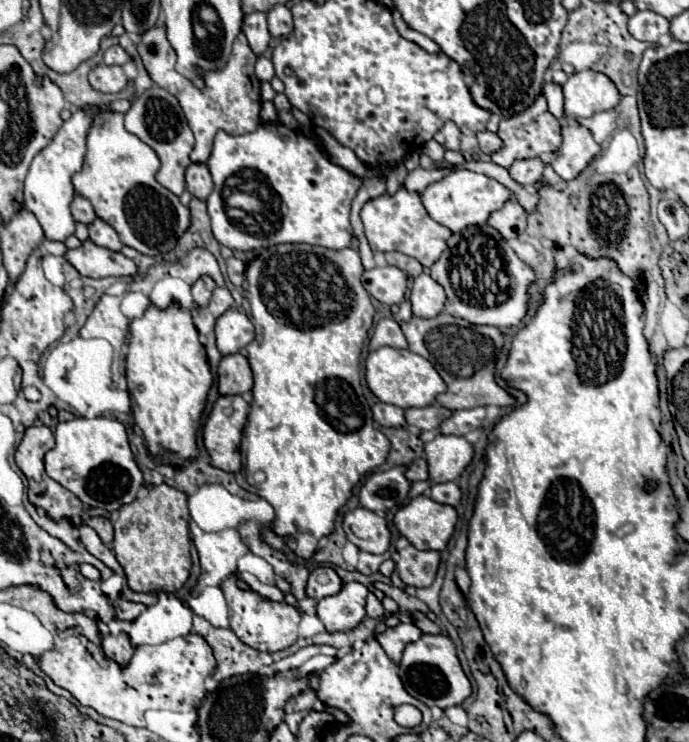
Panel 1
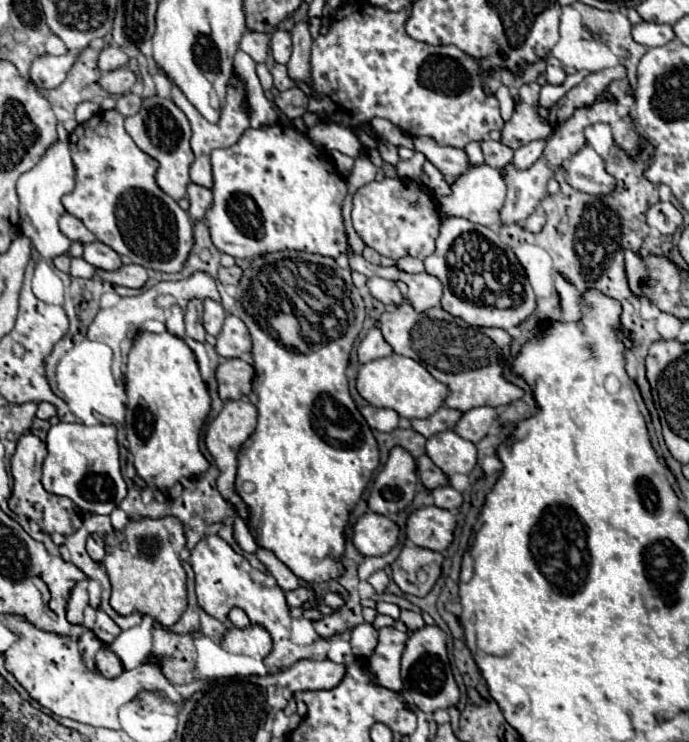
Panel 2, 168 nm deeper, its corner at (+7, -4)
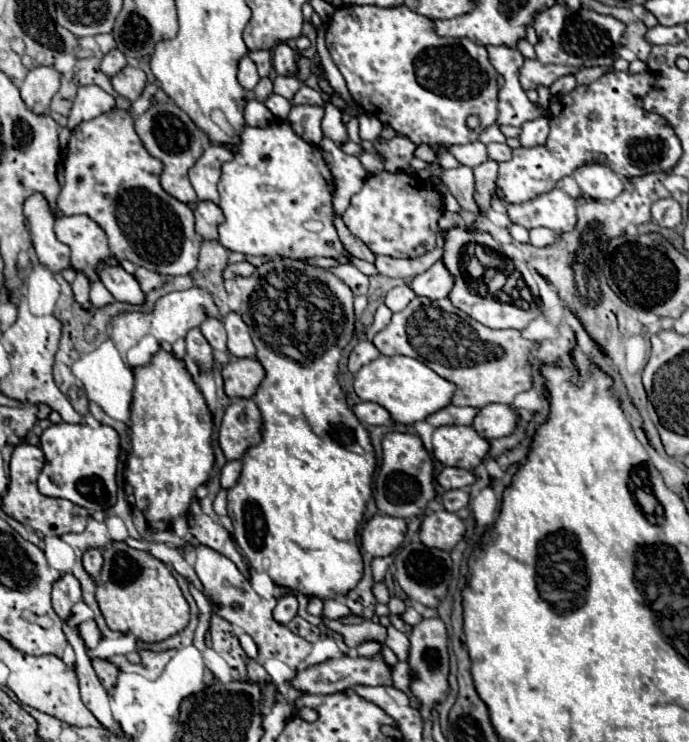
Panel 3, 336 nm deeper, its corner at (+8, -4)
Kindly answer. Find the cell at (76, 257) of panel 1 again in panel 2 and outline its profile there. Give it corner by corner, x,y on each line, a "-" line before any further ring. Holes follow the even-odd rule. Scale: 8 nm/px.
129,264
129,266
121,266
117,272
105,272
105,270
97,270
97,274
113,284
119,286
127,286
127,288
143,288
147,282
147,270
143,266
137,264

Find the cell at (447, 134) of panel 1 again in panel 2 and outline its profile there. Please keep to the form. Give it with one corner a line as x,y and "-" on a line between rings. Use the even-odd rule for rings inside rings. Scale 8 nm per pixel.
415,136
413,146
417,152
423,152
427,156
427,160
443,174
449,184
453,184
461,174
469,172
471,168
465,150
453,146
439,146
437,142
425,136

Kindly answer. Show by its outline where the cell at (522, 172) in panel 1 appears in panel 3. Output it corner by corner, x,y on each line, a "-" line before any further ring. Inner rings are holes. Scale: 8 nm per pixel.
548,116
536,118
532,122
524,122
522,134
518,136
518,140
524,148
540,146
540,144
546,142
546,138
548,138

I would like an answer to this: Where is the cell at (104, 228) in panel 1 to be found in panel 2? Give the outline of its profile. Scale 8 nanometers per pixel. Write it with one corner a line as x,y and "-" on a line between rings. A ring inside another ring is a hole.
99,240
85,246
83,258
85,258
91,266
95,266
95,268
99,268
99,270
119,270
119,268
121,268
121,258
119,258
119,254
117,254
115,250
111,250
109,246
105,246
103,242
99,242

